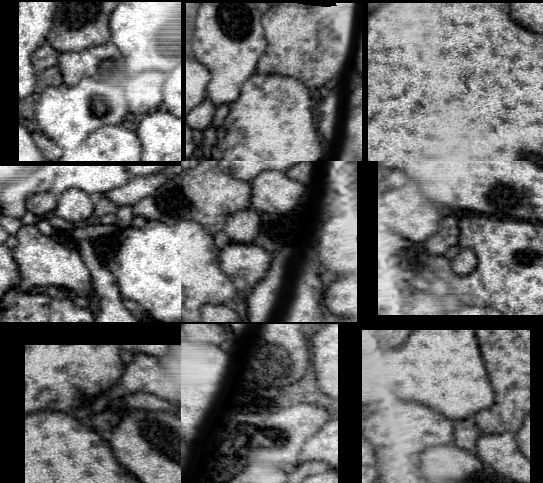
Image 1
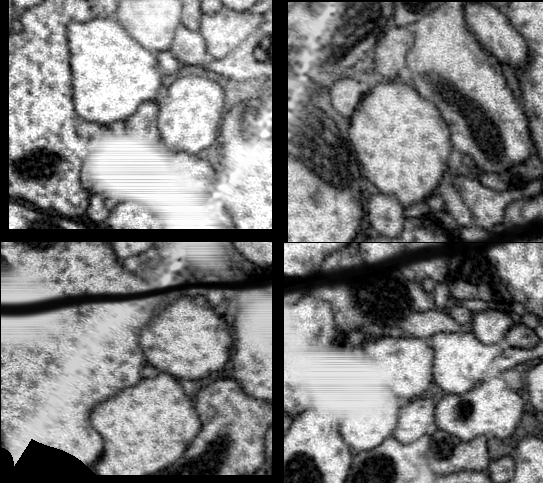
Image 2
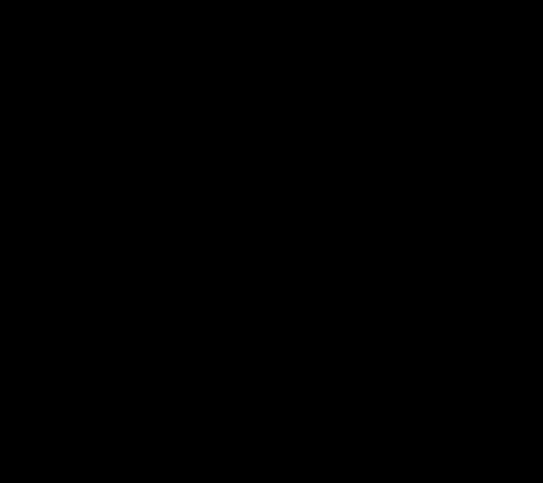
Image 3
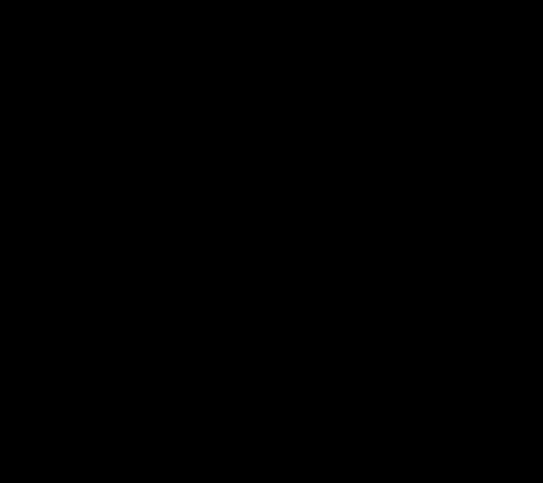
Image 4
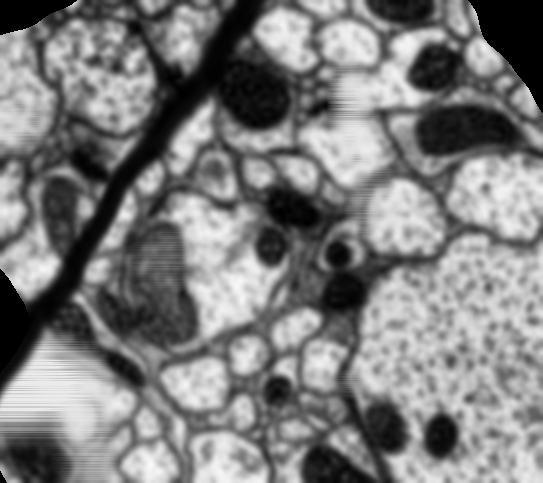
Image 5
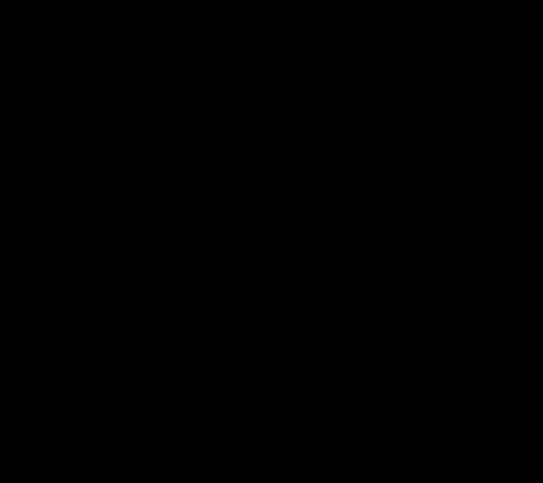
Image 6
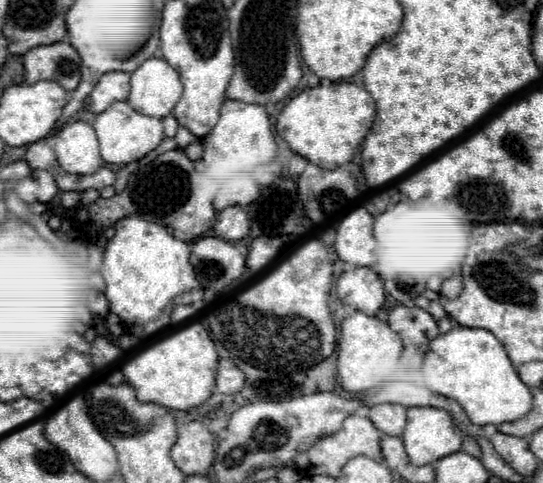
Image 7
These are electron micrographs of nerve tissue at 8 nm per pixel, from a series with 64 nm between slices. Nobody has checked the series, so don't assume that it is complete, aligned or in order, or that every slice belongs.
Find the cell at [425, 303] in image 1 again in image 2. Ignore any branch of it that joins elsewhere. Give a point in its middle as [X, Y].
[142, 129]

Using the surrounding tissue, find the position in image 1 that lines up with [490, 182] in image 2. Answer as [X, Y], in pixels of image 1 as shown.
[151, 403]

